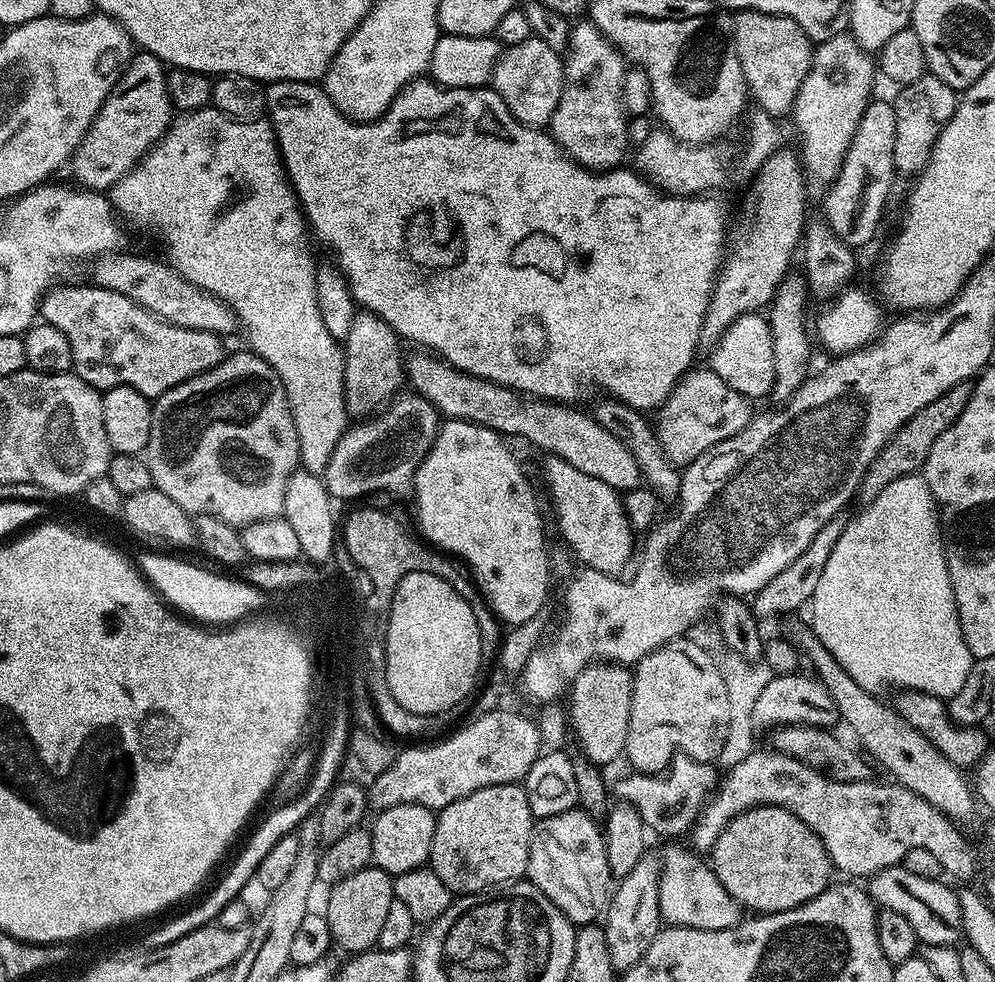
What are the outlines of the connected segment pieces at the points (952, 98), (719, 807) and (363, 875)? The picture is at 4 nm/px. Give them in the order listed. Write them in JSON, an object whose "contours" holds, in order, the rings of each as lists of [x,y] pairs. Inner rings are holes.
{"contours":[[[[926,74],[918,82],[910,82],[899,89],[894,97],[894,166],[902,177],[915,177],[927,166],[938,134],[950,122],[958,103],[957,89],[951,88],[942,78]]],[[[755,750],[748,758],[723,773],[722,779],[716,785],[716,791],[709,796],[708,803],[704,805],[704,809],[700,811],[700,816],[692,826],[690,844],[697,853],[711,853],[722,830],[726,830],[729,822],[744,812],[749,812],[752,808],[781,808],[794,814],[803,824],[810,826],[814,834],[818,834],[822,846],[826,846],[826,854],[832,860],[833,869],[837,873],[845,872],[848,875],[845,877],[867,878],[878,870],[903,865],[910,850],[930,850],[930,854],[935,854],[938,862],[942,862],[944,871],[949,877],[952,875],[964,880],[960,882],[971,881],[968,879],[976,872],[975,850],[964,841],[964,836],[960,833],[961,825],[939,812],[934,806],[930,806],[926,798],[918,798],[918,794],[906,790],[895,782],[887,782],[888,784],[876,784],[877,782],[872,780],[838,782],[830,776],[825,776],[820,769],[811,768],[809,764],[795,760],[793,756],[775,750],[767,751]]],[[[369,866],[358,870],[358,874],[350,874],[350,878],[342,878],[342,882],[331,885],[328,896],[326,915],[330,934],[337,949],[345,948],[348,954],[359,954],[376,948],[378,933],[386,914],[390,910],[393,877],[381,868]]]]}

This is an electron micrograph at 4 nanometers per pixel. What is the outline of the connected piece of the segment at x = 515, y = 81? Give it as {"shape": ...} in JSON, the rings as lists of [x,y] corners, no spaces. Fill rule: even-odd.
{"shape":[[[532,35],[526,42],[518,42],[518,46],[510,46],[501,51],[500,61],[496,63],[492,71],[490,87],[498,94],[498,98],[502,98],[502,102],[506,102],[510,114],[514,114],[514,118],[518,122],[529,126],[547,125],[562,98],[564,60],[561,53],[550,50],[550,46],[546,46],[546,42],[542,42],[538,37]]]}

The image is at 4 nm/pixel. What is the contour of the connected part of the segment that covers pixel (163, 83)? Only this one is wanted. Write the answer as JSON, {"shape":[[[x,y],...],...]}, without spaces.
{"shape":[[[137,51],[128,61],[124,71],[120,73],[118,82],[112,88],[112,93],[102,102],[102,106],[96,112],[94,122],[90,122],[90,130],[86,130],[82,142],[74,150],[70,161],[72,176],[76,179],[73,181],[87,191],[107,193],[163,138],[168,127],[172,125],[173,119],[174,109],[172,100],[168,97],[168,72],[164,61],[149,52]]]}

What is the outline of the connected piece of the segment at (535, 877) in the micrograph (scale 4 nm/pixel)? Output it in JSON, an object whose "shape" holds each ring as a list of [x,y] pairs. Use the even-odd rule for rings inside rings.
{"shape":[[[579,807],[566,810],[562,814],[539,817],[532,825],[526,880],[538,890],[542,890],[542,894],[546,894],[546,898],[550,898],[550,902],[554,902],[558,910],[562,910],[562,914],[572,925],[579,926],[599,921],[607,909],[610,889],[614,884],[601,825]]]}

